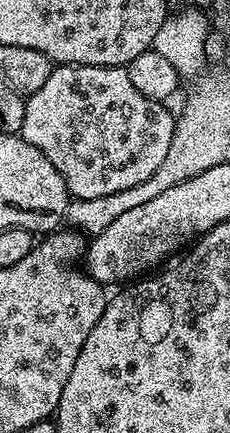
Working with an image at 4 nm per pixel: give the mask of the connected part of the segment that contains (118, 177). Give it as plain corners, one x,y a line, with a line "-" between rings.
56,64
51,70
49,79
45,79
45,84
38,91
33,91
31,97
26,98
25,123
21,130
21,136
30,145
37,147
41,151
41,155
45,155
45,159
49,159
49,163
53,163
53,167
57,167
57,171
61,171
61,175
65,179
65,187
74,200
101,199
101,195
117,195
117,191
129,191
129,187
137,187
137,183
145,183
145,179
149,179
149,175
153,175
153,171
157,171
157,167
161,167
161,162
165,160
165,154
169,151
169,143
173,143
173,131
175,130
176,114
170,113
166,109
167,107
164,102
154,101
141,95
141,92
133,87
126,68
118,65
97,67
96,65

